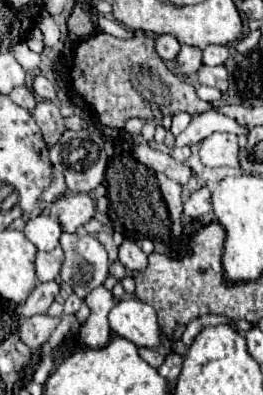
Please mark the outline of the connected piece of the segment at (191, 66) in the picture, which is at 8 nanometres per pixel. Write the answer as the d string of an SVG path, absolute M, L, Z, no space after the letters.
M183 45L183 47L181 47L181 53L179 53L179 59L177 59L179 71L181 71L183 75L195 73L195 71L203 65L203 63L201 63L201 57L203 57L201 49L191 47L191 45Z

